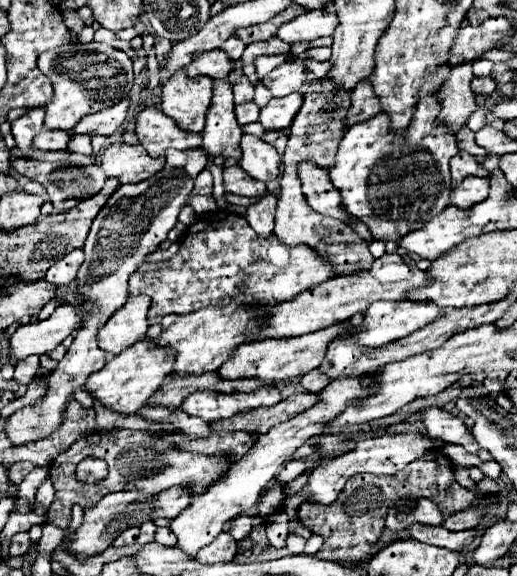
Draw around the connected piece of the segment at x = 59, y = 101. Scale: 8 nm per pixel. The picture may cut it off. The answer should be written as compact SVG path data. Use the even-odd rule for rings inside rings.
M47 51L39 57L37 67L51 79L55 89L51 103L45 107L47 129L69 131L83 115L107 109L127 97L133 85L133 65L123 51L121 55L115 51L79 51L69 57Z

